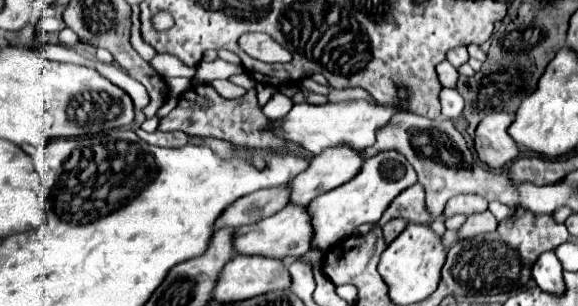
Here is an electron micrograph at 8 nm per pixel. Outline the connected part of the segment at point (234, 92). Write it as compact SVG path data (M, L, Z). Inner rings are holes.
M213 81L213 87L219 91L219 95L223 95L225 99L231 99L231 97L240 97L246 91L243 88L238 87L229 81Z

